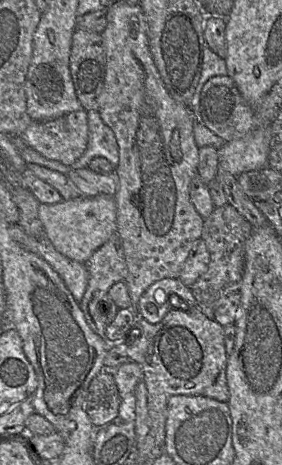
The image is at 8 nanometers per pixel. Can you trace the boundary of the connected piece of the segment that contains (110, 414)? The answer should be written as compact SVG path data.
M103 367L90 382L85 401L85 411L92 424L101 428L119 419L121 402L114 374Z

